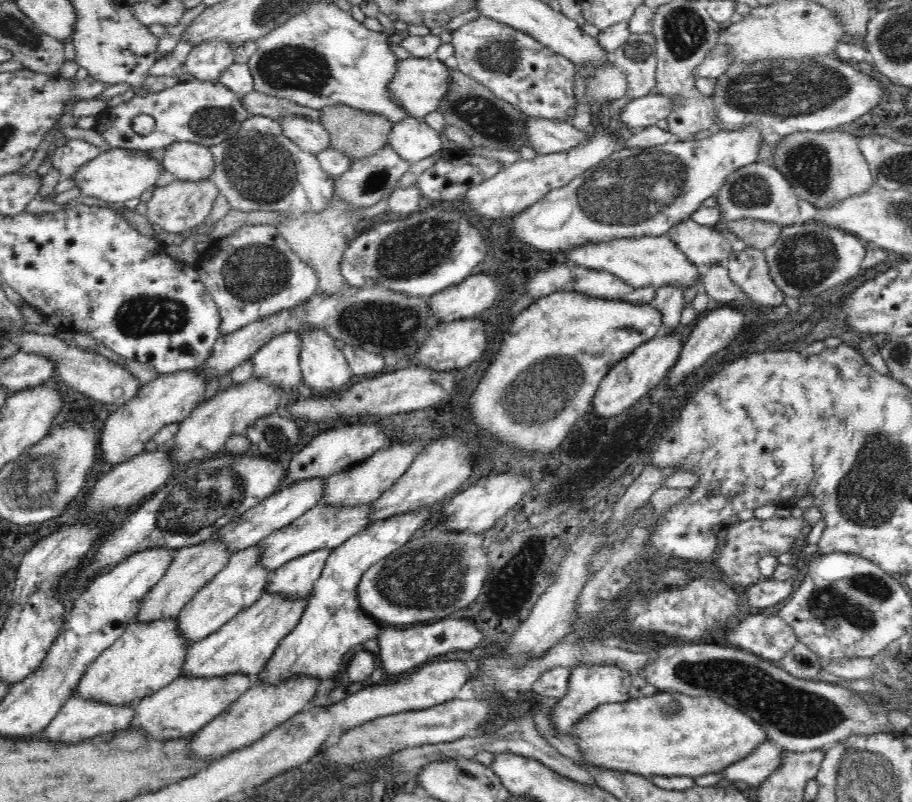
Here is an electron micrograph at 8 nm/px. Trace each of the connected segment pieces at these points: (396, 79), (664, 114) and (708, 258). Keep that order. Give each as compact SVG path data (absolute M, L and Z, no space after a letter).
M409 57L397 60L396 72L390 80L389 93L396 105L410 113L412 117L423 119L426 115L438 110L442 98L446 96L450 84L450 68L436 57Z
M664 94L632 100L621 113L621 120L633 131L654 126L656 122L666 119L675 108L675 102Z
M692 219L683 220L670 227L667 235L688 257L688 261L701 269L709 268L712 263L720 263L727 267L728 256L732 256L734 252L722 233L714 227L698 224Z

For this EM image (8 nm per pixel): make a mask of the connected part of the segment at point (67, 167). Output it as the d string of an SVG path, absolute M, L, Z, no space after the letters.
M70 139L57 144L56 150L52 155L51 166L56 168L64 178L70 178L77 170L92 158L96 158L102 152L95 145L83 139Z

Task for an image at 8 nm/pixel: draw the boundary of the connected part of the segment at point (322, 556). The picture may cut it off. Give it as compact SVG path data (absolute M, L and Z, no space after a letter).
M328 547L309 552L270 571L264 592L288 596L295 600L298 598L309 600L313 594L315 582L323 573L330 552L332 549Z

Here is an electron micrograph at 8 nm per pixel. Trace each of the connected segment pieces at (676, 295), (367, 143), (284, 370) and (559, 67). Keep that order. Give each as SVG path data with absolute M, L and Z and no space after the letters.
M680 285L661 286L652 302L662 313L663 331L674 330L680 324L680 314L684 308L684 289Z
M346 104L322 108L320 113L322 113L320 122L330 132L330 147L344 151L344 154L352 159L352 162L376 154L376 151L379 151L388 143L388 135L393 127L393 123L384 116L371 114L370 112L360 112L356 108L346 106Z
M282 332L268 340L252 359L252 374L284 389L286 394L280 400L280 407L286 406L290 392L295 394L296 386L302 388L302 371L299 365L302 337L297 332Z
M481 15L451 34L459 71L489 88L494 96L520 109L525 116L569 123L574 120L576 66L566 57L524 32Z

